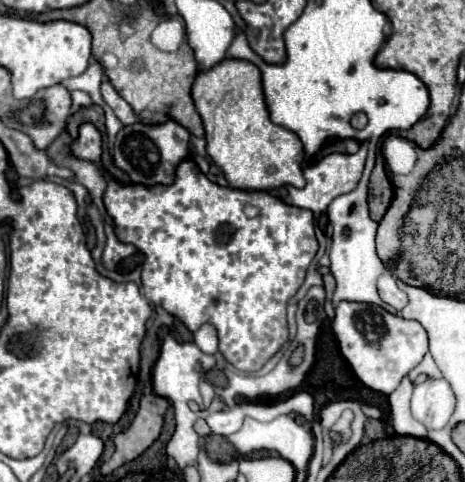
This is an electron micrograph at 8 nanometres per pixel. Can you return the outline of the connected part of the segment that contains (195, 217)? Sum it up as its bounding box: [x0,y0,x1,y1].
[102,159,318,371]

